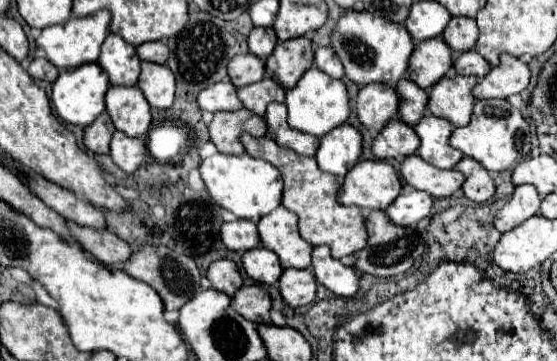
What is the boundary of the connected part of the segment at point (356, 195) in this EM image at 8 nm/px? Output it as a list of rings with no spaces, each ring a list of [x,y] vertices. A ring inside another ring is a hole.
[[[359,161],[343,179],[339,191],[341,205],[385,209],[401,195],[401,181],[385,161]]]

